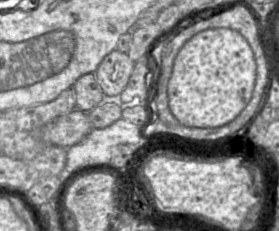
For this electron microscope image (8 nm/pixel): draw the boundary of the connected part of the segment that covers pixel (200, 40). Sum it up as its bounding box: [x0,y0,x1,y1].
[167,29,256,127]

